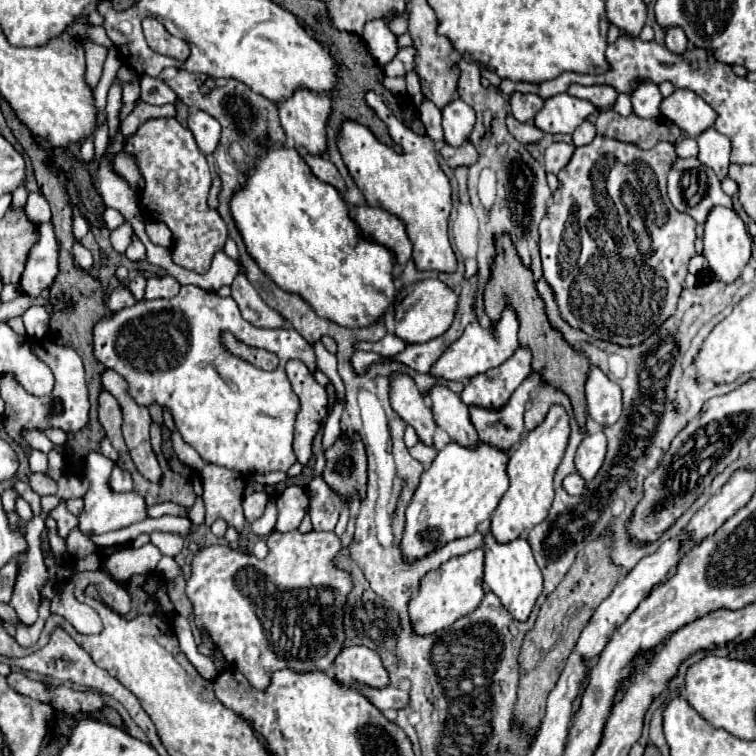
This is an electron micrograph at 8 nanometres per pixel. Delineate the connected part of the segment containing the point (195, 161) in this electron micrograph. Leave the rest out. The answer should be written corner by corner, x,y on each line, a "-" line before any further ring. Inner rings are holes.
152,118
144,122
128,140
126,150
136,156
138,168
146,180
146,186
140,194
144,216
164,222
172,230
176,236
172,258
178,266
206,274
214,254
224,248
228,230
224,220
206,204
212,174
206,156
196,146
192,132
176,118

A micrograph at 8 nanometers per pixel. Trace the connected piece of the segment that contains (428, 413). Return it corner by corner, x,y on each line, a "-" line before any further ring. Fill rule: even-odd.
398,374
392,380
390,404
394,412
416,430
420,442
426,446
432,446
436,422
432,418
432,410
428,408
424,396
418,392
416,384
408,374

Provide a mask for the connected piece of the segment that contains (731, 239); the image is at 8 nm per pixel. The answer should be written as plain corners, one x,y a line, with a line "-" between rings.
716,206
704,224
704,256
708,260
708,268
712,270
712,274
724,284
732,284
748,264
750,248
752,248
752,240
740,216
732,208

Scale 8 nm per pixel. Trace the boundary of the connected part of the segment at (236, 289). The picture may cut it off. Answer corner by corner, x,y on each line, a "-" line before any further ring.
238,272
238,276
232,282
232,298
234,302
240,306
240,314
244,314
244,318
248,318
248,322
252,322
254,326
284,326
284,318
272,310
262,298
260,294
254,290
254,286
246,280
244,272

